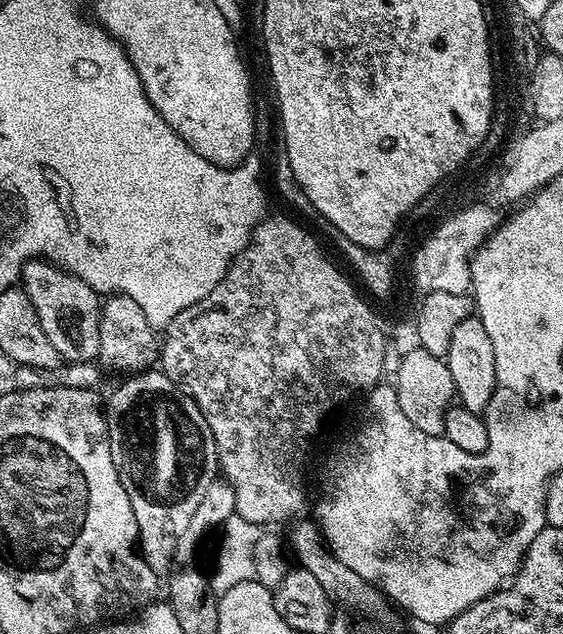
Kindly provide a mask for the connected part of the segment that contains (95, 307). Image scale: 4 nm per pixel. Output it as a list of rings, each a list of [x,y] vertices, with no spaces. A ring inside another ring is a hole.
[[[33,258],[25,262],[19,283],[30,302],[34,302],[38,322],[42,330],[46,330],[46,338],[50,338],[54,350],[58,350],[65,361],[95,361],[99,357],[101,293],[86,286],[82,278],[70,275],[43,258]]]

